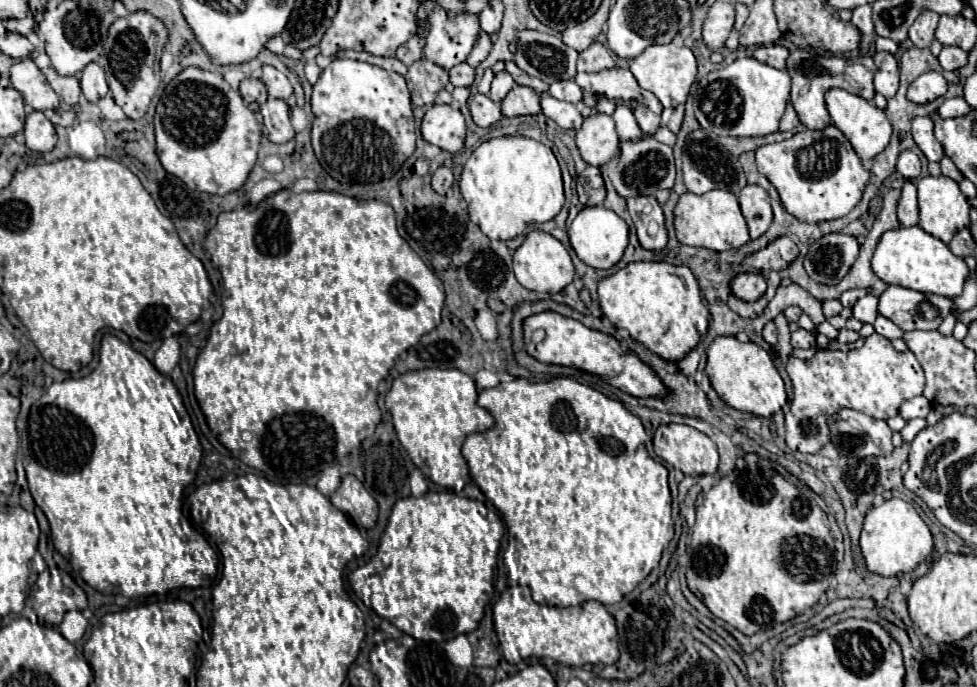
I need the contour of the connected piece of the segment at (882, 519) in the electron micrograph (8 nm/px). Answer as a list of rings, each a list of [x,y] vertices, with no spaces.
[[[899,498],[885,500],[881,506],[871,508],[865,516],[861,530],[861,552],[867,570],[879,576],[897,576],[915,570],[933,550],[933,538],[927,524],[911,504]]]

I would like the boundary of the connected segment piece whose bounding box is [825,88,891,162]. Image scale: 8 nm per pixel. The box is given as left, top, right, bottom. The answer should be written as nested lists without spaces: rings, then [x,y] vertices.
[[[839,88],[829,90],[825,94],[825,100],[827,100],[827,110],[831,114],[833,126],[837,126],[845,134],[845,138],[851,142],[853,150],[857,152],[857,156],[863,162],[873,160],[877,154],[881,154],[887,148],[889,138],[891,138],[891,124],[889,124],[883,110],[879,110],[877,106],[873,106],[871,102],[867,102],[861,96],[853,96],[853,94],[839,90]]]

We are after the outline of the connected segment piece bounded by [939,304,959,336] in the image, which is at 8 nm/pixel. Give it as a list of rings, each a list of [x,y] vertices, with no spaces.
[[[953,304],[953,310],[951,310],[951,314],[941,322],[939,332],[941,332],[941,334],[945,334],[945,336],[947,336],[947,334],[951,334],[951,332],[953,332],[953,326],[957,324],[957,320],[959,320],[959,318],[957,318],[957,306]]]

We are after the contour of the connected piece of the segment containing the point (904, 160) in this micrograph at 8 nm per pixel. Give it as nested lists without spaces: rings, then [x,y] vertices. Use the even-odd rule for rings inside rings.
[[[901,152],[899,160],[897,160],[897,172],[905,178],[905,180],[915,180],[921,174],[921,162],[919,156],[915,152]]]

